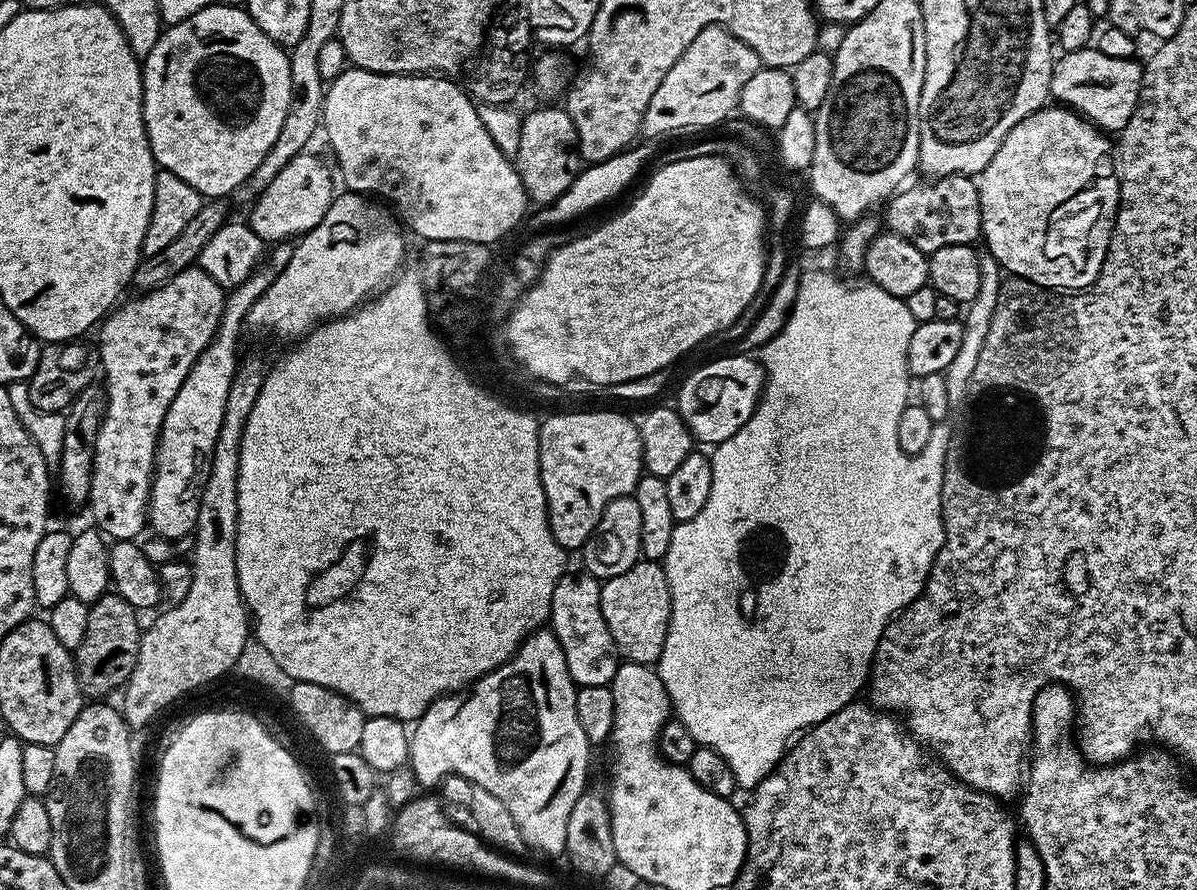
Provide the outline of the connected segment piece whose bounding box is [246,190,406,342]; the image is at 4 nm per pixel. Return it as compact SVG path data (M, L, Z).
M347 190L341 193L333 199L322 222L295 241L290 262L276 273L276 281L262 298L250 306L249 329L292 340L288 342L299 341L325 320L356 311L401 271L406 237L401 221L383 203L367 195Z

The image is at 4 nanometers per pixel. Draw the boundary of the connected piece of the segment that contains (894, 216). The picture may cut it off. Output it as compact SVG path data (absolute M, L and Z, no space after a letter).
M937 176L923 182L925 184L916 184L913 188L905 187L897 191L887 201L887 231L906 238L906 242L918 246L918 250L926 254L942 250L942 246L975 245L982 236L980 189L977 181L970 176Z

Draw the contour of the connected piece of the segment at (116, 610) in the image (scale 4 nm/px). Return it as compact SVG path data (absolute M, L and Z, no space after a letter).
M105 594L99 596L88 610L88 621L86 622L86 634L82 642L74 650L76 662L76 677L80 683L80 691L88 698L108 698L112 691L123 689L128 683L132 668L140 653L140 637L142 629L137 609L130 606L121 596Z

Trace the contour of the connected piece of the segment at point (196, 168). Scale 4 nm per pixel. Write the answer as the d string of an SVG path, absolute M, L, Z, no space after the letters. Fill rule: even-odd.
M214 2L209 8L198 10L190 18L186 18L182 22L165 27L158 38L158 46L154 46L154 50L150 50L150 54L142 61L142 71L144 74L144 129L148 135L150 150L152 151L152 156L155 158L157 165L159 165L163 171L169 172L170 174L178 174L178 178L182 178L182 182L187 182L189 186L194 186L194 190L198 190L200 195L205 198L231 197L233 193L235 193L236 188L242 186L242 182L246 182L246 178L250 178L250 174L254 174L254 170L258 170L262 158L266 158L266 150L270 150L270 146L274 146L274 138L278 138L278 130L282 130L282 122L286 118L286 110L290 110L290 62L288 61L288 52L285 51L281 45L275 44L274 41L258 27L243 7L235 8L232 4Z

